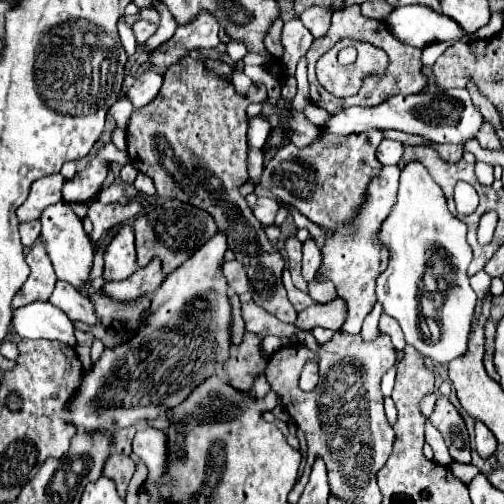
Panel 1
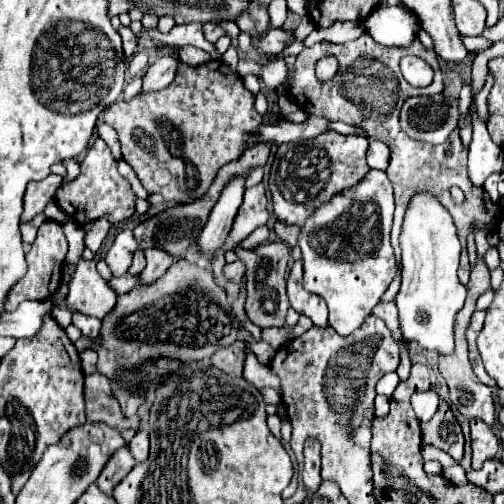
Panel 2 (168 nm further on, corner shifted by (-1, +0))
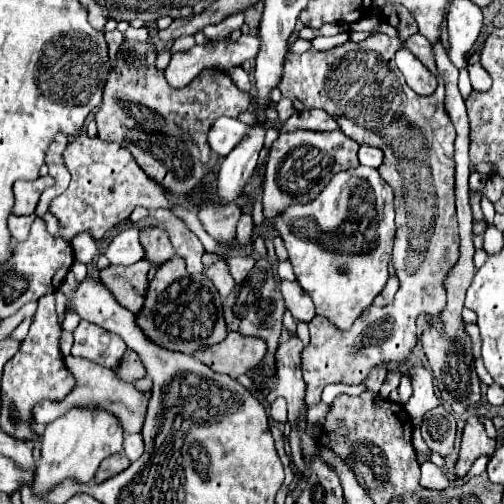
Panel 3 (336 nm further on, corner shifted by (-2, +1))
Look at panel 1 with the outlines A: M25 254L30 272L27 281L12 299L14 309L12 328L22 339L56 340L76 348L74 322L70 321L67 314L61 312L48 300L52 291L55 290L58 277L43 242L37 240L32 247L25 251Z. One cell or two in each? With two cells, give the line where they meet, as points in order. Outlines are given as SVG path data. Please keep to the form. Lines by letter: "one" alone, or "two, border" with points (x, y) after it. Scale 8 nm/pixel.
A: two, border (48, 300), (34, 300), (14, 310)

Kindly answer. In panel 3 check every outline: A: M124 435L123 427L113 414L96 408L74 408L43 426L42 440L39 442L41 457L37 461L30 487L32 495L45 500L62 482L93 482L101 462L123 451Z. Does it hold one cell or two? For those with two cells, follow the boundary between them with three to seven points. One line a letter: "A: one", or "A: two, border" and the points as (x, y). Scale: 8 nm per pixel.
A: one

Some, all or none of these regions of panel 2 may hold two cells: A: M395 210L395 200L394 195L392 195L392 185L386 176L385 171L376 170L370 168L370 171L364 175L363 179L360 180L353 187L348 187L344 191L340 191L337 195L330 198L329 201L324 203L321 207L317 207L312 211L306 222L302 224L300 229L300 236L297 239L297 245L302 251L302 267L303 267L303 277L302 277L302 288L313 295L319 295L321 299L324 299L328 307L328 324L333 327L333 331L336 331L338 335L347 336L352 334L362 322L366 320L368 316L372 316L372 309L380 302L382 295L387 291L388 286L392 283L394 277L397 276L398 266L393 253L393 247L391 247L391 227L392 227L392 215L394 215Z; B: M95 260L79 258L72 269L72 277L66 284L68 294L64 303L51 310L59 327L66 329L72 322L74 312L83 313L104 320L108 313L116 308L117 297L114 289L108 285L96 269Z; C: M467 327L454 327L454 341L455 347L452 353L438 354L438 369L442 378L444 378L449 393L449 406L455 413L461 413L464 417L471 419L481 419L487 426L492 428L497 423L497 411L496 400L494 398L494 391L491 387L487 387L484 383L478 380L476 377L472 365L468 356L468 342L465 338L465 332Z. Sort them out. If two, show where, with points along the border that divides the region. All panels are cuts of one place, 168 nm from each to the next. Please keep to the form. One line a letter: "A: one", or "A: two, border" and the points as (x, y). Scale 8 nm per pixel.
A: one
B: one
C: one

